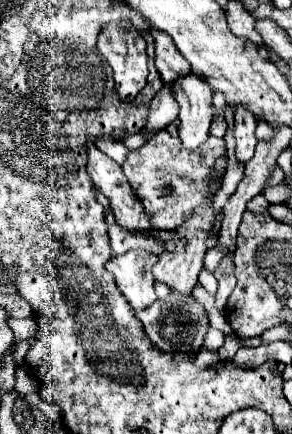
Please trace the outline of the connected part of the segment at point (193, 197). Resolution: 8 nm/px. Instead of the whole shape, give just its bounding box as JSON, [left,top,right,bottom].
[121,130,225,230]

